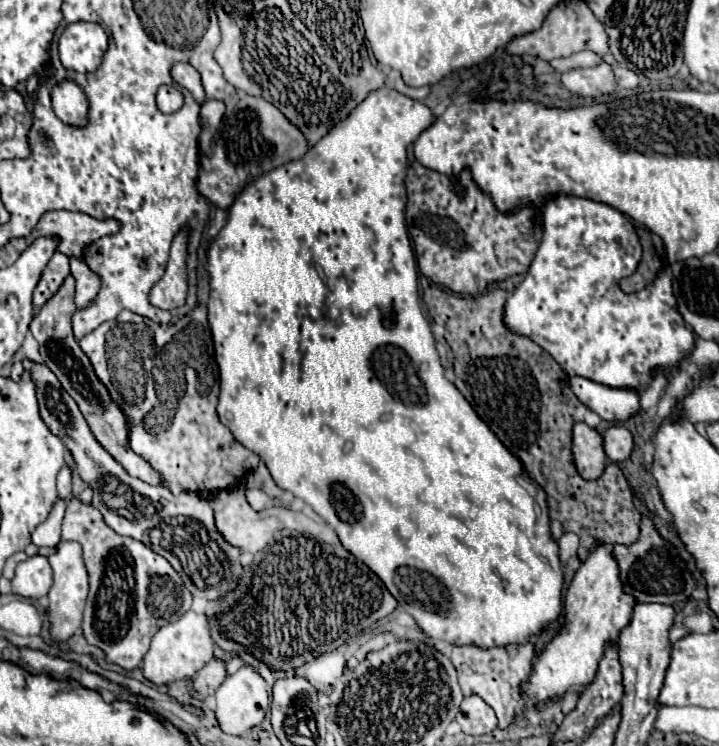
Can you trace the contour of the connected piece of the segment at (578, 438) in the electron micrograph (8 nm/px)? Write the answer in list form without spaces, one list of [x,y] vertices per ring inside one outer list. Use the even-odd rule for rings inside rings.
[[[578,422],[574,426],[574,462],[584,480],[596,480],[606,468],[604,440],[598,430]]]

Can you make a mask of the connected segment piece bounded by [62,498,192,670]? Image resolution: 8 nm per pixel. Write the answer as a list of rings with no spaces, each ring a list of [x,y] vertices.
[[[80,498],[68,502],[62,520],[62,538],[82,544],[84,562],[90,576],[82,630],[90,644],[106,652],[108,662],[132,670],[148,652],[152,636],[168,622],[180,618],[192,606],[192,594],[184,588],[178,572],[166,558],[150,550],[140,540],[120,536],[106,526],[102,514]]]

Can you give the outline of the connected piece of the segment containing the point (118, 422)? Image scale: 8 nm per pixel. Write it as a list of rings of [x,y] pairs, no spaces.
[[[68,276],[64,280],[64,284],[60,286],[60,290],[42,306],[40,314],[30,322],[30,330],[40,344],[40,354],[44,358],[46,366],[62,382],[62,388],[76,400],[76,404],[78,404],[82,416],[86,418],[94,438],[112,454],[112,458],[130,476],[136,476],[136,478],[156,486],[156,484],[160,484],[160,476],[152,470],[152,466],[148,466],[148,462],[144,462],[144,458],[140,458],[138,454],[134,454],[130,450],[126,418],[124,418],[122,410],[112,402],[112,398],[108,398],[108,390],[104,390],[104,384],[96,378],[92,364],[88,362],[86,354],[80,350],[80,346],[78,346],[78,342],[72,334],[72,314],[74,312],[76,312],[76,306],[74,306],[74,276]]]

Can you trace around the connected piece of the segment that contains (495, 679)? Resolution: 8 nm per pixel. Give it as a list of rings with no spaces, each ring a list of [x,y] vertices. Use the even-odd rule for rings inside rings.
[[[526,642],[526,644],[520,644],[518,650],[520,654],[514,658],[510,658],[504,648],[480,650],[476,646],[454,646],[452,650],[452,662],[458,672],[458,680],[460,680],[460,688],[464,696],[478,694],[480,698],[484,698],[494,708],[498,716],[498,728],[502,730],[508,728],[524,712],[528,704],[528,696],[522,690],[522,682],[528,680],[534,646],[532,642]],[[518,660],[520,660],[520,666],[518,666]],[[518,704],[520,704],[520,710],[516,710]]]

